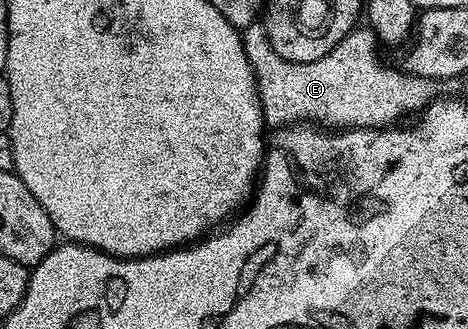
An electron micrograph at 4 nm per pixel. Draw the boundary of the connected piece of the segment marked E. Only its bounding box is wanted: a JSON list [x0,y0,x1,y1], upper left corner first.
[242,22,436,130]

